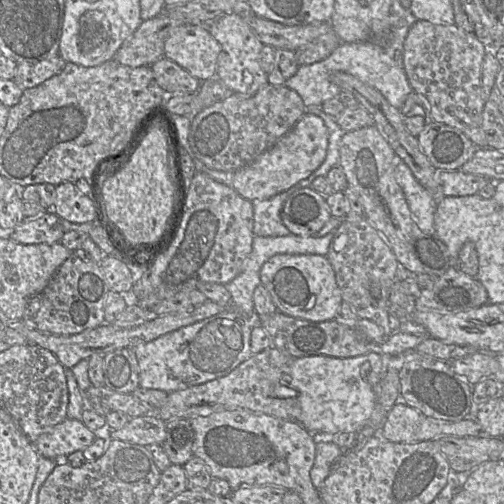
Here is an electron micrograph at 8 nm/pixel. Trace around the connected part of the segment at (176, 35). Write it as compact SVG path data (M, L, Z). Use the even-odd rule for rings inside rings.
M182 24L172 30L164 45L164 57L176 62L201 82L216 77L220 51L221 46L210 34L207 24Z

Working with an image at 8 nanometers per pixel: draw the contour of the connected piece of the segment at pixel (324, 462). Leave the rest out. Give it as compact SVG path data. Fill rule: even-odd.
M313 435L315 435L316 449L315 460L310 470L310 479L312 485L319 490L329 475L335 460L341 456L341 448L329 436Z

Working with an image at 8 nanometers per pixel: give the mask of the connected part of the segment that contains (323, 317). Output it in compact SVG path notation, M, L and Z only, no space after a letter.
M277 254L260 272L261 284L268 290L277 311L313 322L333 320L342 303L334 269L326 256L314 254Z

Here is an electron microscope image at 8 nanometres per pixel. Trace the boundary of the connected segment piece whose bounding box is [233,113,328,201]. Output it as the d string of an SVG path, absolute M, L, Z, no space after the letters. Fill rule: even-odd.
M305 113L294 127L252 163L234 172L233 189L249 201L269 199L309 177L324 162L328 130L324 121Z

